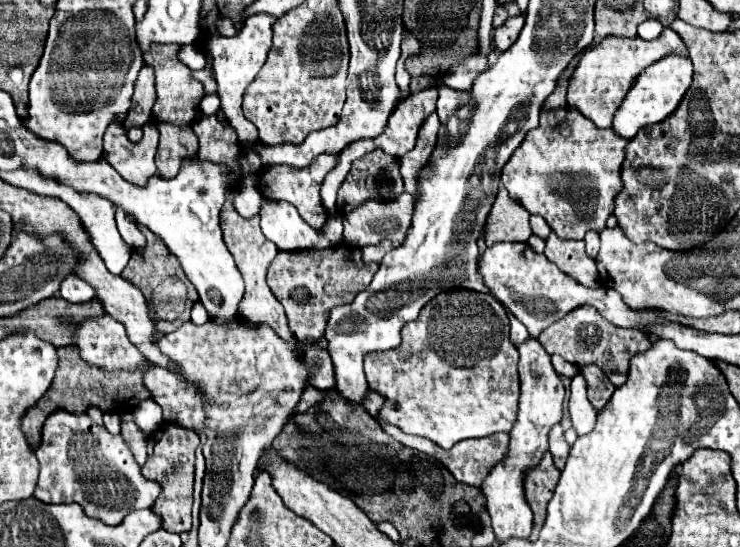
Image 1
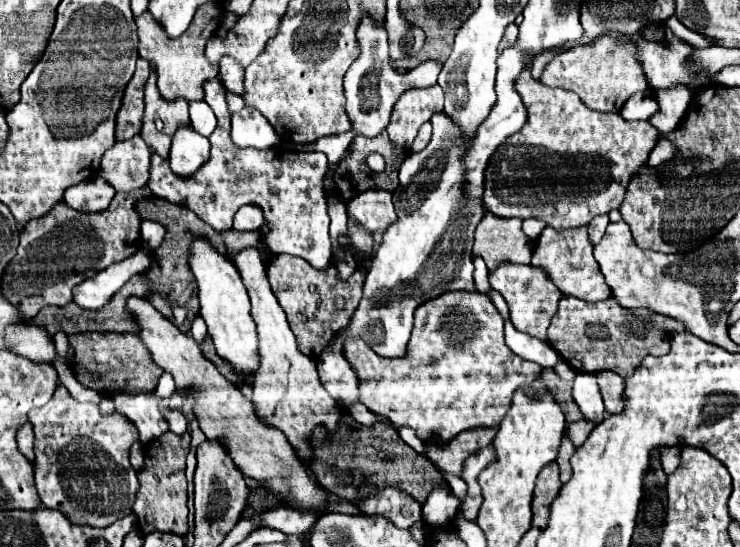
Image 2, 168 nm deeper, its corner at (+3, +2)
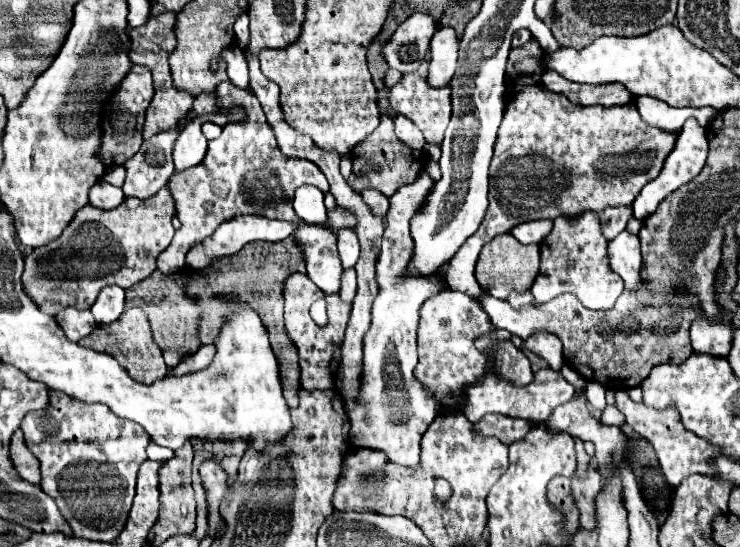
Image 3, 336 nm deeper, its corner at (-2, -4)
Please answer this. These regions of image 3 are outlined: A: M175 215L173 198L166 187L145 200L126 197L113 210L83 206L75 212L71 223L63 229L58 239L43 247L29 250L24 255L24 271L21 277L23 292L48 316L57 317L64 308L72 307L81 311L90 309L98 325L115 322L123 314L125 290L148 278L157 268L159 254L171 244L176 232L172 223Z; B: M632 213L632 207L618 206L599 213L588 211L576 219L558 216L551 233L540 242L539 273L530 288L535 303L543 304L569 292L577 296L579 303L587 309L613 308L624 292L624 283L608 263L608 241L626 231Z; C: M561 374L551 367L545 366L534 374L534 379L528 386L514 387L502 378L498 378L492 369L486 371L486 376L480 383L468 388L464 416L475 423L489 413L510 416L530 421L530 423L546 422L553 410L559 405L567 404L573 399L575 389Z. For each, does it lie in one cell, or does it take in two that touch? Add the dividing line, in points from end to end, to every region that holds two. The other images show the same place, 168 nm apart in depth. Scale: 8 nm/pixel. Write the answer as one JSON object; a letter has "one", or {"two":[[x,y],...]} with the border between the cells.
{"A":{"two":[[125,289],[116,284],[106,285],[96,295],[90,308]]},"B":{"two":[[598,213],[600,229],[607,241]]},"C":"one"}

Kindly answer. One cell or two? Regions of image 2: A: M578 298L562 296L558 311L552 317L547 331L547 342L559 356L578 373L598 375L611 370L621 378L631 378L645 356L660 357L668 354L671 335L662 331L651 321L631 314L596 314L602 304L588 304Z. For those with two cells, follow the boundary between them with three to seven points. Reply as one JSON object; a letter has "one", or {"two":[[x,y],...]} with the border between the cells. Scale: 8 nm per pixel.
{"A":"one"}

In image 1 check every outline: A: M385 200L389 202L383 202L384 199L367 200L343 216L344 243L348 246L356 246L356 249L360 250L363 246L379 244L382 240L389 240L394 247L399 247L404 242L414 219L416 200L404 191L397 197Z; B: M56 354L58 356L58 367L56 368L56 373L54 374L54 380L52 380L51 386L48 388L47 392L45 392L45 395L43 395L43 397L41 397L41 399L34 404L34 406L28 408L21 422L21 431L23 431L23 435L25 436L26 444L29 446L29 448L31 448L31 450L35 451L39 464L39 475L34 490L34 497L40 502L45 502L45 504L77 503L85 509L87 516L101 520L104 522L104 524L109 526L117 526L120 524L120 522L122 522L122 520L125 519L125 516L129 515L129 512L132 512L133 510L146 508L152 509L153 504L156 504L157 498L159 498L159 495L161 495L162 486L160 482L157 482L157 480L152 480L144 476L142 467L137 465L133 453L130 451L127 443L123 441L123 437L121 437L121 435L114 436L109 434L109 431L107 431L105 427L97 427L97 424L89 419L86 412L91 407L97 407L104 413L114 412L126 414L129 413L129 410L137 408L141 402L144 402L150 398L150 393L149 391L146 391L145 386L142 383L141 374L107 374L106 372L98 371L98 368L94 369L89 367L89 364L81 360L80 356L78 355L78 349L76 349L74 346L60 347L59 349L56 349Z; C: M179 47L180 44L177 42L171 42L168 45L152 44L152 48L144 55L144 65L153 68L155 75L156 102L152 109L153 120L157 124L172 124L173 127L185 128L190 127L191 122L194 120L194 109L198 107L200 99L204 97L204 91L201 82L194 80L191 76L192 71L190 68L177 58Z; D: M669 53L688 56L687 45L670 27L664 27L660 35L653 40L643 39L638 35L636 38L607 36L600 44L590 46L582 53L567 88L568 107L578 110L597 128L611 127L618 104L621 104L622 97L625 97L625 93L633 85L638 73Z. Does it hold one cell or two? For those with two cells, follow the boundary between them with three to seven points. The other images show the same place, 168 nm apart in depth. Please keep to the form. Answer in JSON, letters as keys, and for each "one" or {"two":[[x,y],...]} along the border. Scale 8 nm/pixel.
{"A":"one","B":{"two":[[85,413],[77,414],[64,409],[56,409],[42,424],[40,443],[35,451]]},"C":"one","D":"one"}

